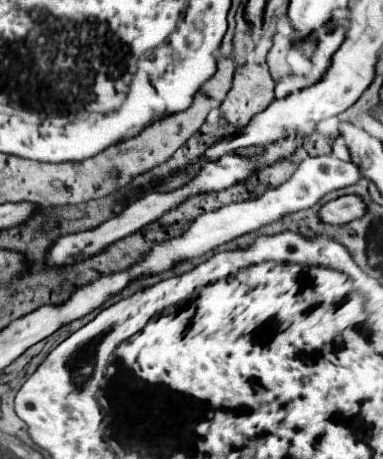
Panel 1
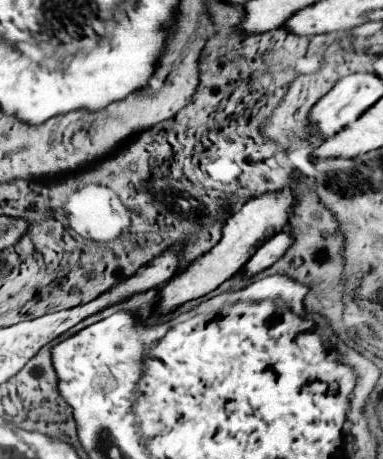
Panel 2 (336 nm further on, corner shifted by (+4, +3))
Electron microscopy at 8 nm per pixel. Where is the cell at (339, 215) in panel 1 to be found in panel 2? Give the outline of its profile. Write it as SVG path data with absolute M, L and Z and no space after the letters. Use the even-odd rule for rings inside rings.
M281 230L279 234L269 238L247 262L247 266L245 266L247 276L253 276L253 274L269 268L271 264L275 264L275 260L279 260L279 256L283 256L283 252L289 246L291 246L291 232L287 232L287 230Z

